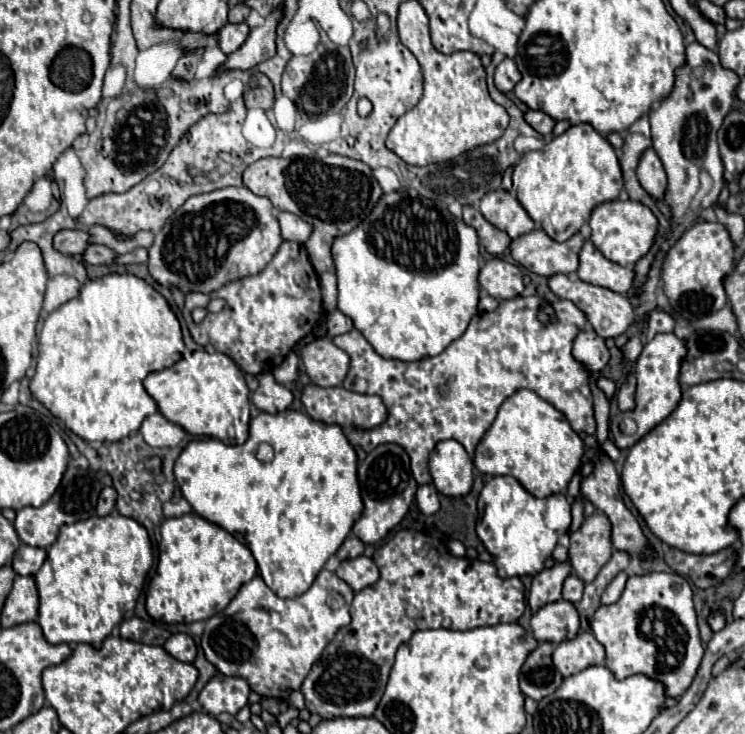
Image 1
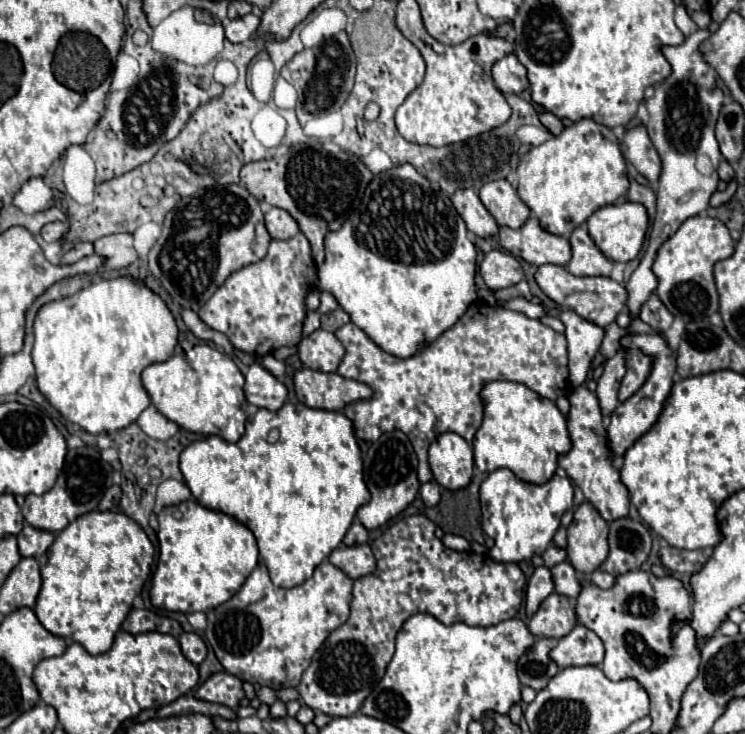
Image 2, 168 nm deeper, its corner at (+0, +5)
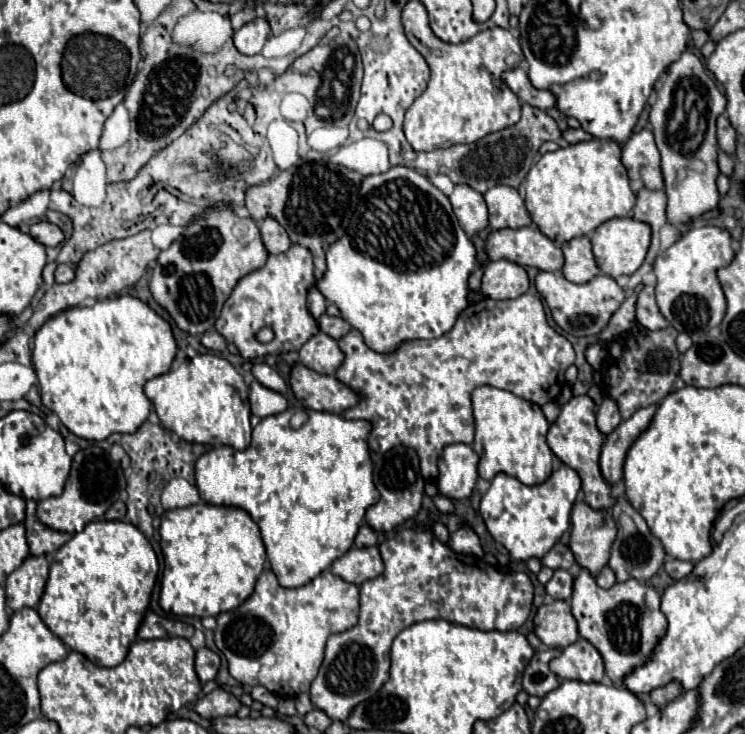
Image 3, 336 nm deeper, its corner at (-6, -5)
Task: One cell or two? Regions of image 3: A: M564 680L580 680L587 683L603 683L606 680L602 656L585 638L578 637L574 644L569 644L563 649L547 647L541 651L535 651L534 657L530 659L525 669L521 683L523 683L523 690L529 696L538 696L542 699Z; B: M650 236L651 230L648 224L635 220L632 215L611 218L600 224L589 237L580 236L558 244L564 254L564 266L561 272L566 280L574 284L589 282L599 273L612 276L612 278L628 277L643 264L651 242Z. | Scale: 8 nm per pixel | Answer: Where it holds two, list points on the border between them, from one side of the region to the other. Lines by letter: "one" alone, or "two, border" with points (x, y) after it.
A: two, border (561, 649), (560, 653), (548, 664), (549, 669), (560, 680)
B: two, border (589, 237), (595, 263), (601, 272)

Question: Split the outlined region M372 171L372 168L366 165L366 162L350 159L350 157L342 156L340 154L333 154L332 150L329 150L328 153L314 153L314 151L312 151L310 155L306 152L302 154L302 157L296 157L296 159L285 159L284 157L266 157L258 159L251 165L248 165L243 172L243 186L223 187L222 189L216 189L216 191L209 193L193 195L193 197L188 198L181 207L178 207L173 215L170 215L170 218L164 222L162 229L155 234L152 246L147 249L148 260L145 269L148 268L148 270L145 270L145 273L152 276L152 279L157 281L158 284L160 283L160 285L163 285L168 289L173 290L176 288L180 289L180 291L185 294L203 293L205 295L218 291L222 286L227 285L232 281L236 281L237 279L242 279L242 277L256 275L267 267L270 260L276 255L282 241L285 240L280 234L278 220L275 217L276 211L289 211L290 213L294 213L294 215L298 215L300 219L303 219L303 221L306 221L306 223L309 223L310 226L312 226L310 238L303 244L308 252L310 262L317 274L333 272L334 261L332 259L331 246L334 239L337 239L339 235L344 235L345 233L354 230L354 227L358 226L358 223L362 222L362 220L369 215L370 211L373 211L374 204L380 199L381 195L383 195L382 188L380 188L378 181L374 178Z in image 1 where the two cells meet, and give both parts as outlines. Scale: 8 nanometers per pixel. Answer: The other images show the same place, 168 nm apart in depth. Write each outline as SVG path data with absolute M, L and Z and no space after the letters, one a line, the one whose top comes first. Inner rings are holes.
M329 150L328 153L314 153L312 151L310 155L306 152L302 154L302 157L296 157L296 159L285 159L284 157L258 159L246 167L243 172L243 184L252 193L270 199L274 211L289 211L312 226L310 238L303 245L317 274L322 274L334 271L334 261L331 254L334 239L354 230L354 227L358 226L358 223L362 222L370 211L373 211L374 204L383 195L382 188L374 178L372 171L366 162L333 154L332 150Z
M245 185L240 187L223 187L222 189L216 189L216 191L212 191L209 193L201 193L200 195L193 195L193 197L188 198L181 207L176 209L173 215L170 215L170 218L164 222L164 226L162 229L155 234L154 242L152 242L152 246L147 249L148 252L148 260L145 265L146 274L152 276L154 281L157 281L158 284L167 287L168 289L173 290L174 288L180 289L182 293L190 294L190 293L203 293L205 295L209 295L214 291L218 291L218 289L222 288L222 286L227 285L232 281L236 281L237 279L242 279L242 277L248 277L250 275L256 275L260 273L260 271L264 270L267 267L270 260L276 255L278 248L283 239L280 234L280 227L278 224L278 220L275 217L276 211L274 211L273 205L270 202L270 199L266 197L262 197L256 195L245 187Z

